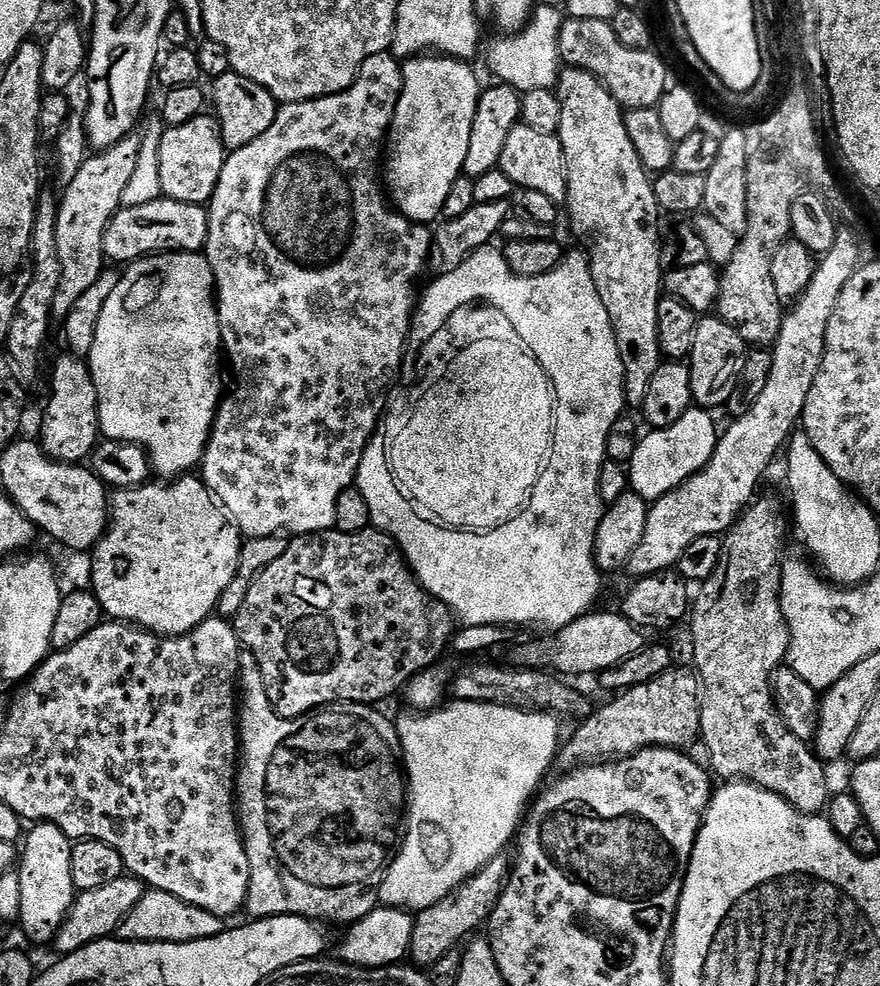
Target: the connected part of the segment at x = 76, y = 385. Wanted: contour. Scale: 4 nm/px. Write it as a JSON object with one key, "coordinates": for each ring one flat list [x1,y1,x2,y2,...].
{"coordinates":[[76,356,57,358,56,365,52,368,52,397,49,398,48,409,44,412,40,436,44,451,61,462,84,462,91,452,93,455,102,436,98,394,92,375,88,373,87,363,81,357,80,360]]}

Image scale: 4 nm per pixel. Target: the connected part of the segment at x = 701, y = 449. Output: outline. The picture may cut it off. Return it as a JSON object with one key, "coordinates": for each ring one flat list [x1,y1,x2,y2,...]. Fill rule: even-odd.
{"coordinates":[[689,410,684,413,683,419,666,428,655,429,651,433,653,436,645,435,636,447,635,457,626,464,629,485,651,502,663,493,673,492,677,484,683,484,687,477,695,476,701,468,707,468,718,439,712,416,713,413,708,410]]}

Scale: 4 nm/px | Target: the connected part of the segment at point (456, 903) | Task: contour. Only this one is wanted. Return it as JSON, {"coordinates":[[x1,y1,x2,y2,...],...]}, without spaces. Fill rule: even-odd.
{"coordinates":[[497,858,489,862,475,876,464,881,455,893,449,895,447,900,440,900,437,904,430,904,419,913,416,920,416,929,412,936,416,940,424,940,420,952,424,956,436,956,443,944,456,944,476,923,483,921,486,914,491,913,496,905,500,893,506,883,506,877,510,872,510,864,504,858]]}

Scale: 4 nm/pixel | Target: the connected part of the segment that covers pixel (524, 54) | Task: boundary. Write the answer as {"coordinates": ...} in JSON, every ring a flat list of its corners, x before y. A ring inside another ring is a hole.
{"coordinates":[[550,6,540,7,534,14,530,24,520,34,508,34,496,39,488,50,488,66,499,83,508,84,525,94,536,89,553,89,559,81,559,36,564,16]]}

